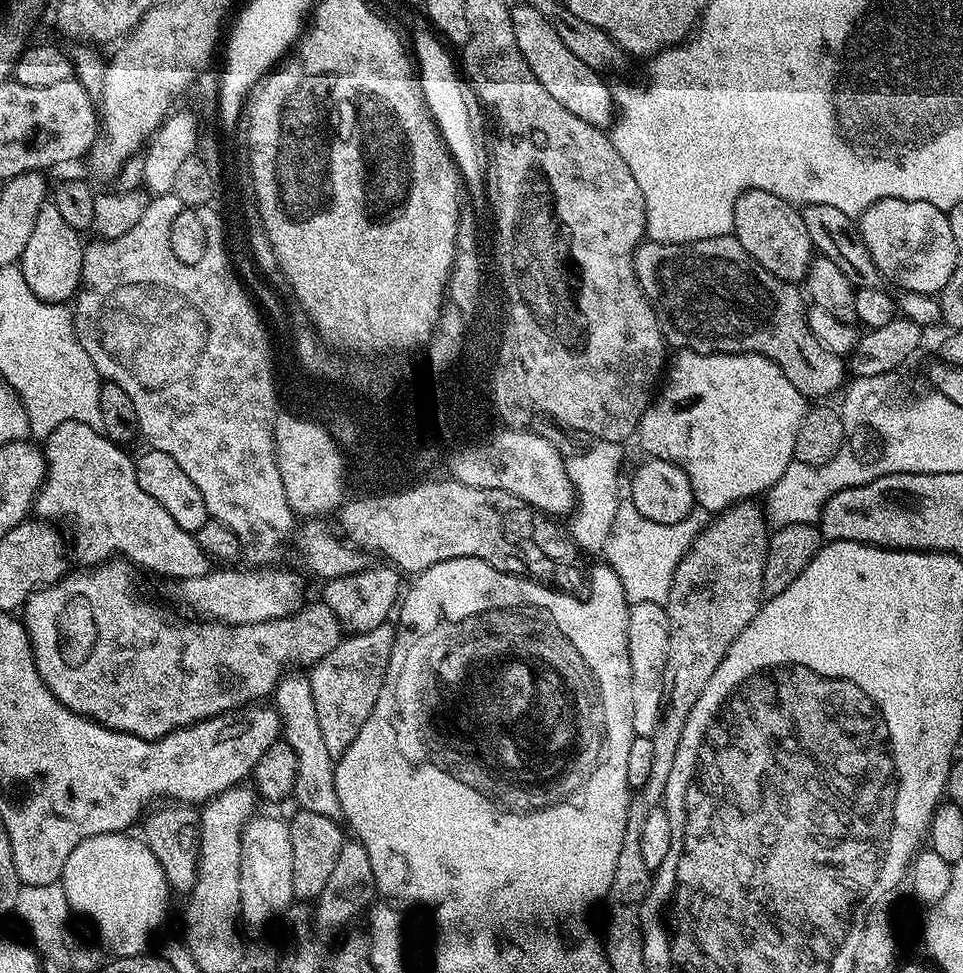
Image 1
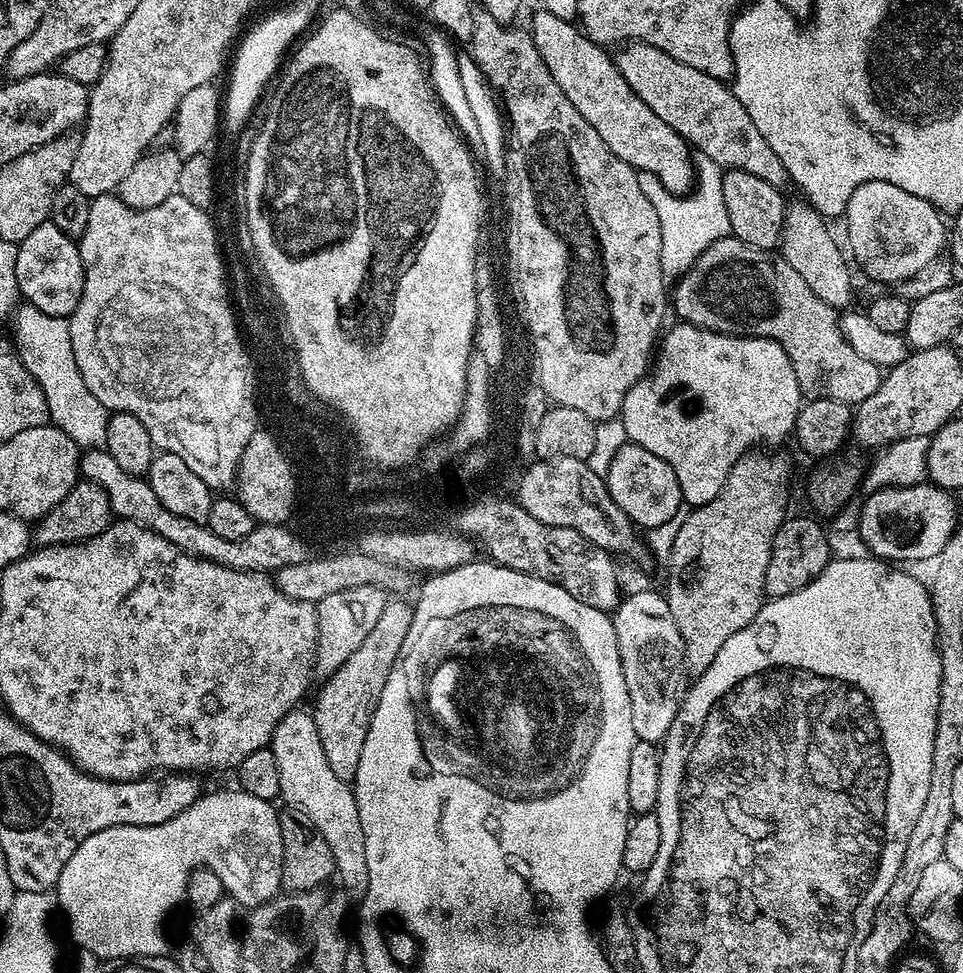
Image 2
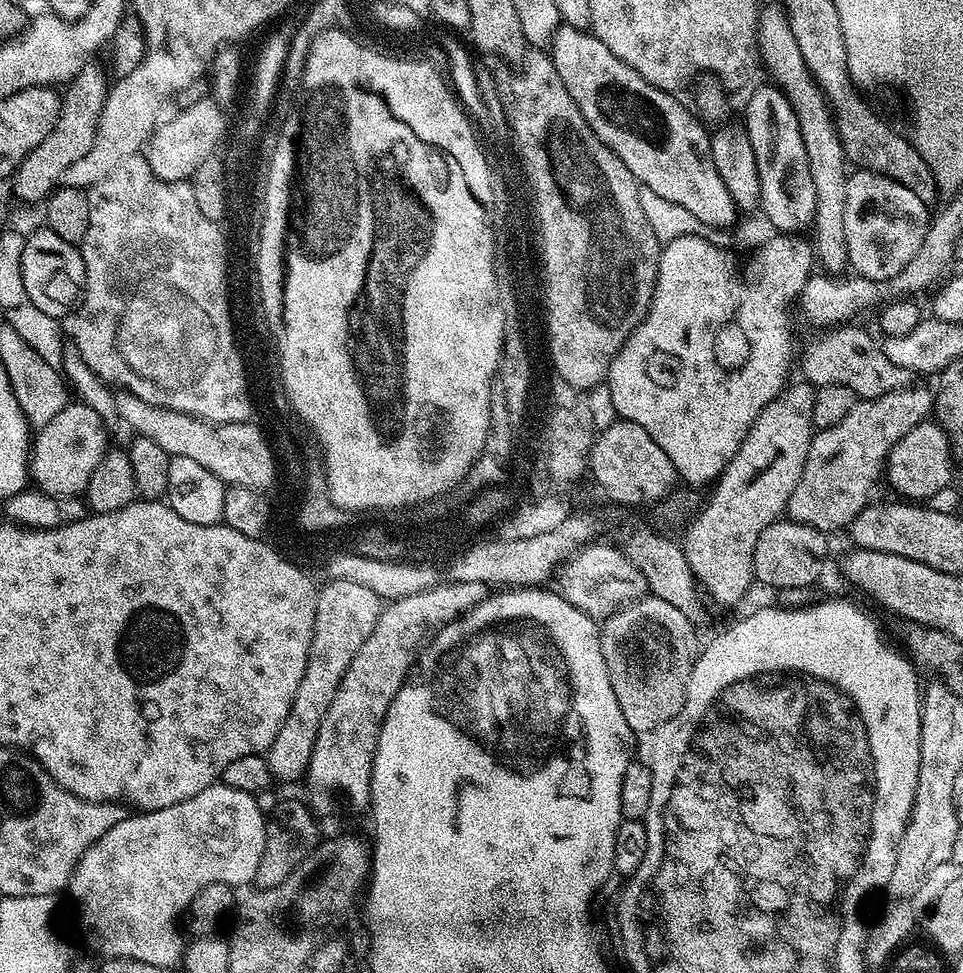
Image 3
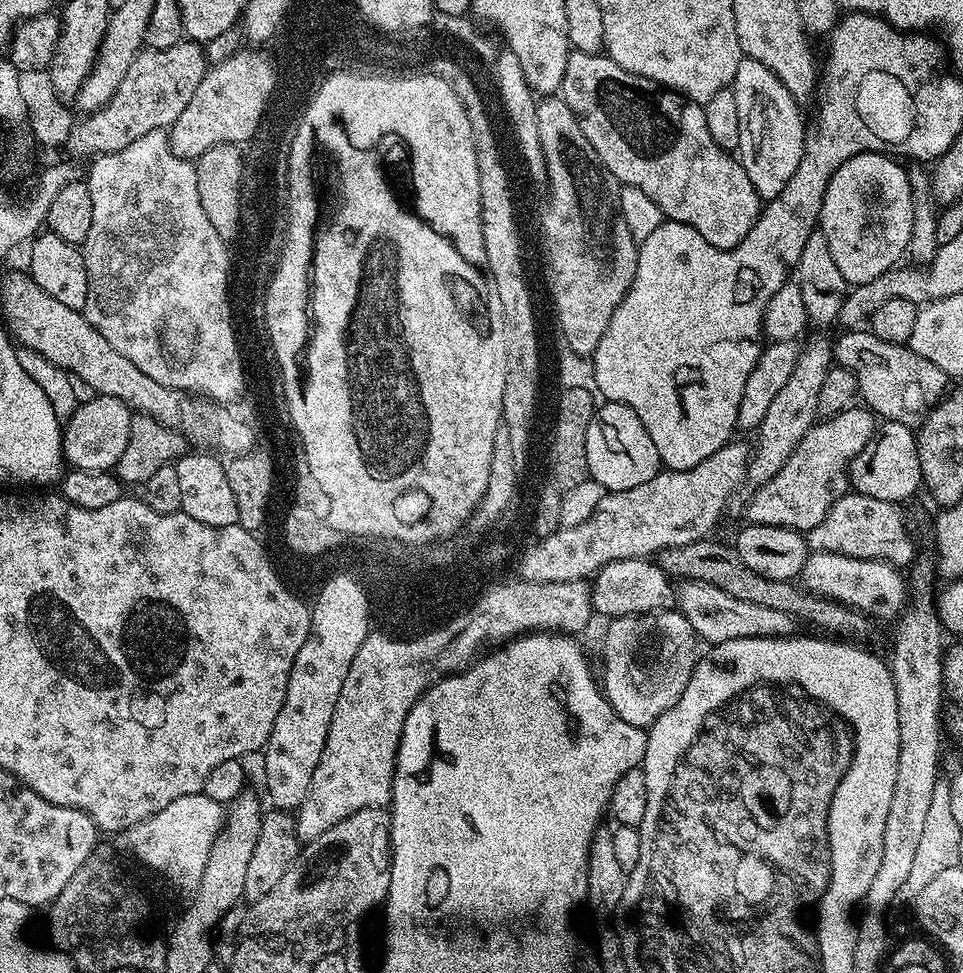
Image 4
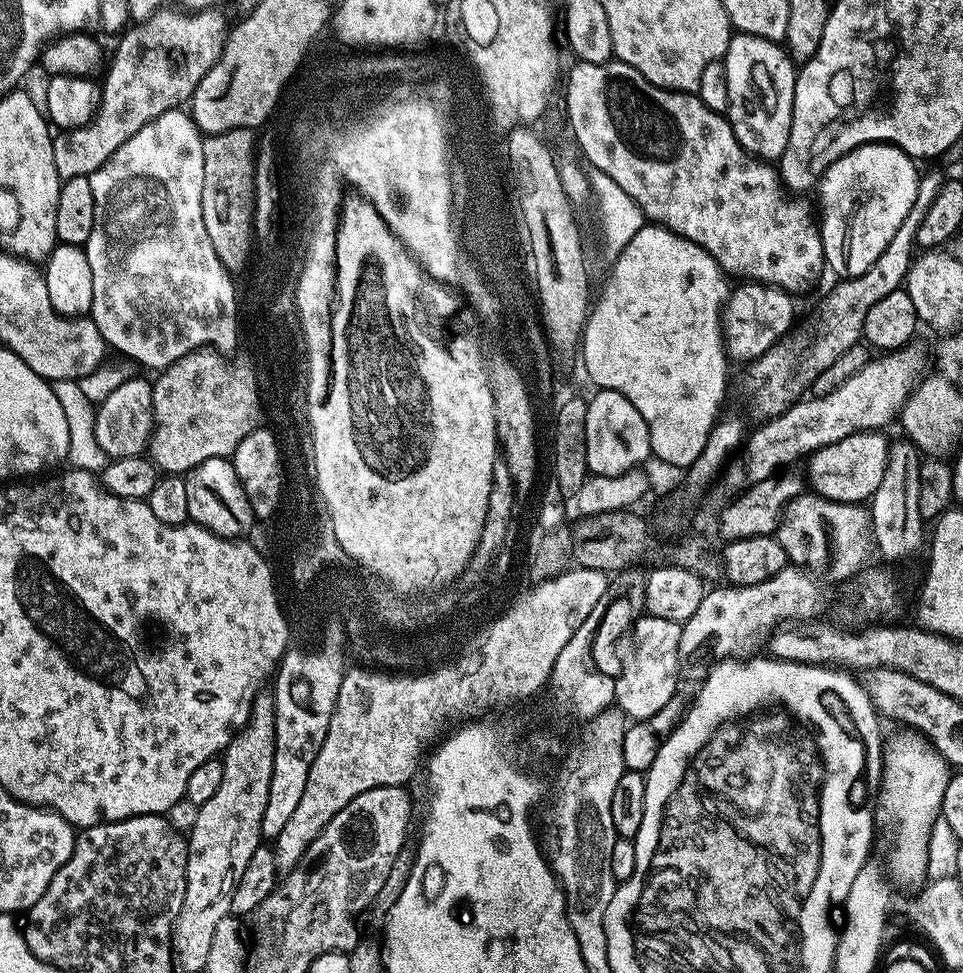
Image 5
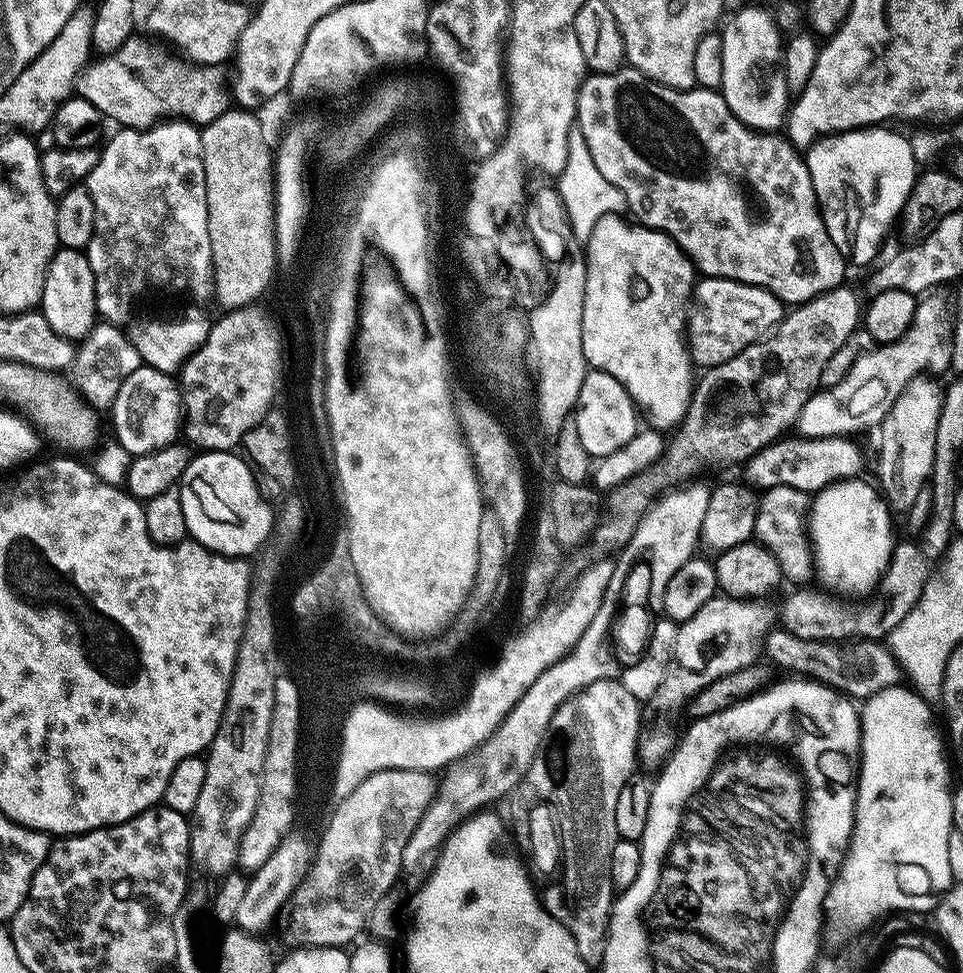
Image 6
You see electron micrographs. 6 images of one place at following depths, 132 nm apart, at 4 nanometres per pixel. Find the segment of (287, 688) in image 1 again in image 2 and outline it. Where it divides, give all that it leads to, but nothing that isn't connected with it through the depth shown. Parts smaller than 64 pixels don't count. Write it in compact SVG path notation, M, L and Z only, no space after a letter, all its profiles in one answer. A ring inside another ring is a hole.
M302 708L289 711L275 727L270 747L278 767L279 797L285 799L289 807L298 808L307 814L334 855L335 875L338 880L340 878L341 889L349 899L362 900L369 889L369 871L366 867L365 834L362 831L355 789L347 781L338 778L338 774L331 769L319 737L315 715L302 711Z

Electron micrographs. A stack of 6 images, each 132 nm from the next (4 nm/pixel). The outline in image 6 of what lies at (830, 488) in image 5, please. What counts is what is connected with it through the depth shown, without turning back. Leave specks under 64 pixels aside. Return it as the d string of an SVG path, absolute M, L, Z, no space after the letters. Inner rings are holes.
M819 436L813 440L807 438L788 439L781 438L772 444L766 445L762 451L754 454L743 465L742 471L744 471L745 476L743 476L743 479L753 489L763 490L781 484L782 486L794 486L794 490L798 490L799 492L815 494L827 484L835 483L838 480L856 478L861 475L860 466L862 460L860 458L860 450L854 442L855 439L842 436Z

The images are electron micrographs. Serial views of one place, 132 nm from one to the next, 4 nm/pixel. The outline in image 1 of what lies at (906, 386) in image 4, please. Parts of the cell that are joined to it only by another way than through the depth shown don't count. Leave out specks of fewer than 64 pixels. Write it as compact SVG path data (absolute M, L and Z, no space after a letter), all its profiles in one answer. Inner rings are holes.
M735 235L689 244L648 240L636 249L632 265L640 288L656 311L664 339L671 347L673 344L673 349L698 354L762 354L773 360L790 378L794 390L806 398L839 393L845 387L845 361L810 334L801 289L770 274L736 241Z

